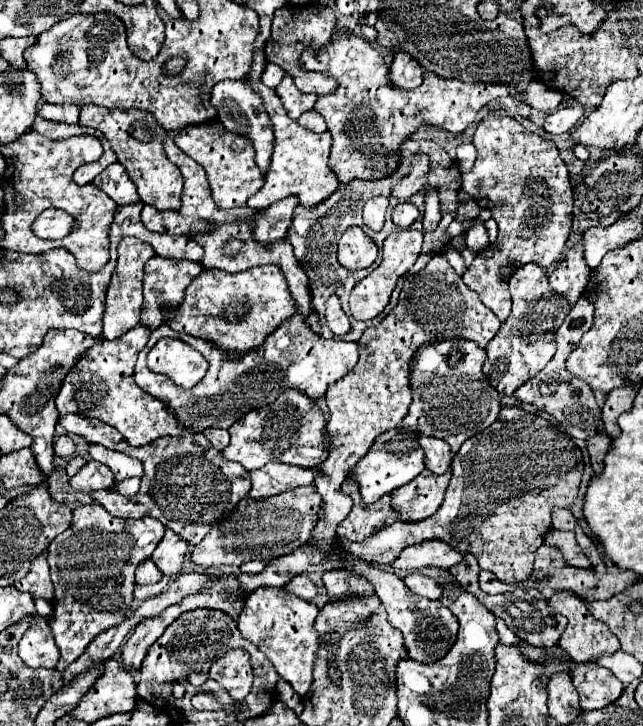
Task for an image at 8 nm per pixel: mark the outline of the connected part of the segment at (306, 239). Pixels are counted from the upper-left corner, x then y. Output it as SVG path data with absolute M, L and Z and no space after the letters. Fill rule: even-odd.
M350 179L346 185L340 185L338 191L334 191L328 199L324 199L322 203L314 205L314 207L302 207L298 205L294 211L294 219L292 225L288 229L288 241L294 247L294 255L300 263L300 267L304 269L304 273L308 275L308 283L310 283L310 297L312 297L312 307L318 313L320 321L324 321L324 305L328 301L328 297L338 295L338 297L348 297L350 291L354 289L354 285L358 283L358 277L354 271L342 267L338 263L338 241L342 237L342 233L352 227L358 225L362 227L374 241L378 247L382 247L384 239L394 233L394 223L390 221L390 217L386 217L384 229L380 231L372 231L364 225L362 221L362 207L366 205L368 199L374 199L378 195L386 195L388 193L388 179Z

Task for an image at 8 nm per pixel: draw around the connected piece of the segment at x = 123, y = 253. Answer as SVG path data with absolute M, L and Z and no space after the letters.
M134 237L122 239L118 245L118 263L116 271L112 275L110 287L106 291L106 311L104 311L104 337L106 339L118 339L132 327L140 323L140 311L142 311L142 279L144 279L144 265L146 261L154 257L154 249Z

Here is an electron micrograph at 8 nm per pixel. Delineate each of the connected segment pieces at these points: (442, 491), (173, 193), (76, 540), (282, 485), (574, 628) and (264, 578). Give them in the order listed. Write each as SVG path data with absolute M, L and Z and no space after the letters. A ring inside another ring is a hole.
M448 469L444 475L422 471L418 479L412 479L410 483L406 483L406 487L392 491L392 503L398 511L398 519L418 521L430 517L444 501L450 477L452 469Z
M86 105L80 111L80 125L86 127L94 127L98 131L102 131L102 135L108 139L110 147L114 149L118 163L122 163L130 175L130 179L134 181L134 185L138 187L138 195L144 203L156 207L158 211L178 211L180 207L180 195L182 195L182 187L184 187L184 177L180 173L180 169L168 161L166 153L162 151L162 127L158 127L158 123L154 123L154 117L150 117L148 111L106 111L104 107L92 107ZM134 123L144 123L150 129L152 139L150 141L140 141L130 133L130 127Z
M100 503L80 505L74 511L68 531L58 535L46 551L56 589L52 603L54 619L50 627L60 649L58 671L64 671L76 661L98 633L118 625L128 615L134 589L134 569L154 553L162 535L164 525L158 519L132 519L132 523L120 523L106 513Z
M268 463L262 469L250 471L252 489L250 497L270 497L284 491L292 491L300 485L312 485L314 479L320 475L318 469L310 467L296 467L288 463Z
M554 591L554 595L548 599L548 605L556 613L560 613L568 619L568 627L564 629L564 633L560 637L560 645L570 653L574 663L598 663L602 653L616 653L620 649L620 643L614 637L614 633L602 621L596 621L588 613L584 603L572 591Z
M300 547L298 551L292 551L290 555L282 555L270 561L264 567L264 571L258 575L238 573L238 583L242 587L242 595L248 595L254 589L264 587L264 585L282 587L294 575L300 575L300 573L324 573L336 567L342 567L342 561L338 555L322 557L316 551L310 551L310 547Z

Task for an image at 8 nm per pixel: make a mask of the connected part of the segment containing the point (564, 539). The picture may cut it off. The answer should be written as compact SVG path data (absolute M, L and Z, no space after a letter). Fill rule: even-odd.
M552 529L546 535L546 543L550 543L552 547L558 547L570 565L576 565L576 567L582 567L582 569L592 565L590 559L582 553L580 545L576 543L574 531L556 531L556 529Z

